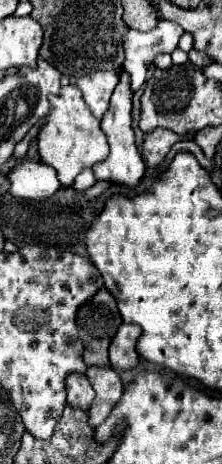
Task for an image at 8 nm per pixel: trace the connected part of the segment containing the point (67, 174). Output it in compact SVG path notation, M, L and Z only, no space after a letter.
M68 84L62 86L60 96L52 96L52 110L48 114L46 126L38 134L38 150L44 164L50 164L58 172L58 180L62 188L70 188L74 178L84 170L94 166L96 162L106 160L108 156L108 140L100 130L100 120L94 118L90 108L86 106L82 92L78 86Z

